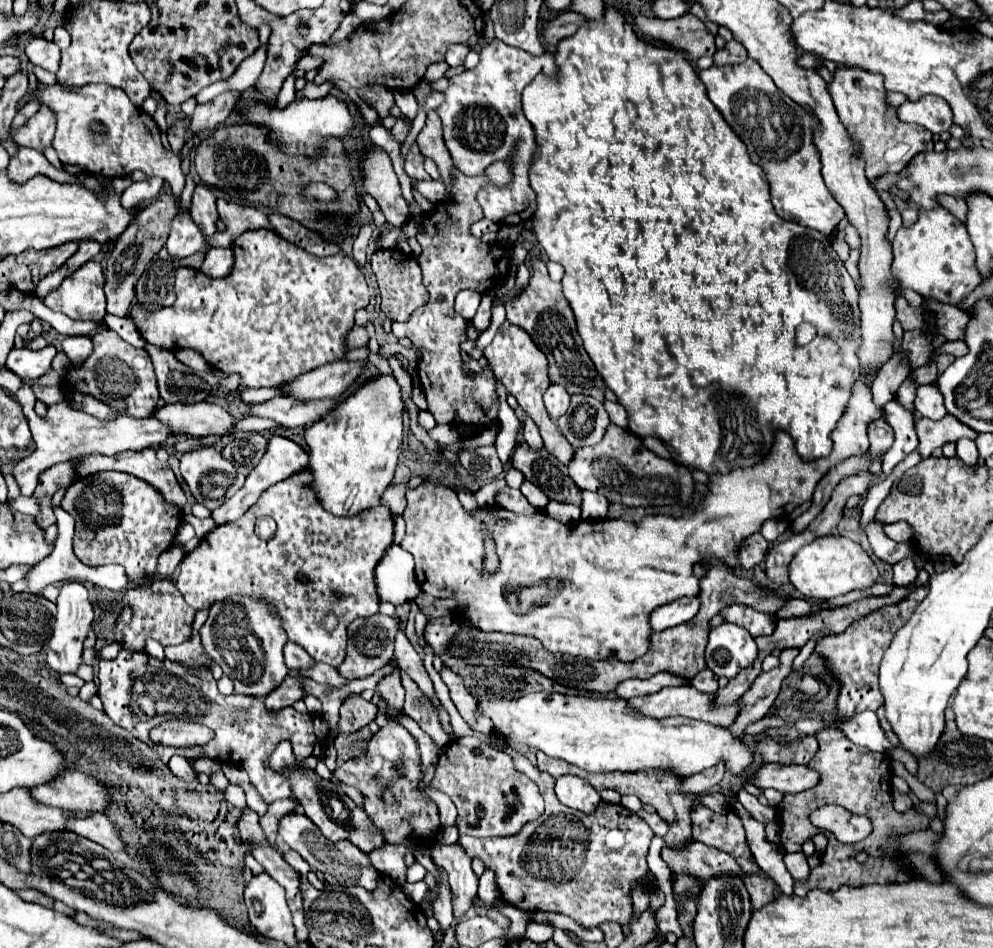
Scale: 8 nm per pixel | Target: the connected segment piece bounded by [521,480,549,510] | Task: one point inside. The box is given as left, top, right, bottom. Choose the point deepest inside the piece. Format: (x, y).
(534, 494)

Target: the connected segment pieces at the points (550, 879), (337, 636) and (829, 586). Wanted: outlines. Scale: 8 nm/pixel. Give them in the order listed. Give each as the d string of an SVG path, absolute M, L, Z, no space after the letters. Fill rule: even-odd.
M511 746L505 748L507 754L515 758L515 768L519 768L523 774L527 774L539 788L541 796L545 800L545 812L523 826L521 832L511 836L499 836L499 838L467 838L459 836L457 844L465 850L469 858L479 858L485 868L495 872L495 886L499 890L499 898L505 904L511 904L523 912L561 912L575 922L579 922L583 928L595 928L601 922L619 922L627 924L631 918L631 882L635 878L641 878L647 872L647 850L651 844L651 838L655 836L653 830L647 826L643 818L629 812L621 804L609 804L601 802L593 814L583 814L577 810L569 810L565 804L559 802L559 798L553 792L555 778L547 772L541 772L535 768L525 756L517 754Z
M301 470L299 474L277 482L267 492L263 492L259 502L255 502L255 506L251 506L251 510L247 510L247 514L243 514L239 520L221 524L209 532L201 540L199 548L183 558L177 576L177 588L181 590L187 604L195 610L211 606L213 602L233 594L267 598L279 610L289 640L303 646L317 662L337 668L345 660L347 624L359 616L377 614L379 596L373 582L373 570L393 542L393 514L387 504L379 502L377 506L367 508L355 516L335 516L323 508L315 490L305 490L305 486L313 480L311 476L313 474L309 470ZM259 516L271 516L277 522L277 532L271 540L261 540L253 532L255 520ZM299 574L305 574L309 582L299 582ZM327 612L335 612L339 616L339 626L335 632L325 632L321 628L321 618Z
M845 536L815 538L809 546L801 548L795 554L789 566L789 578L793 586L807 598L815 598L815 600L831 600L851 590L871 588L877 582L877 576L879 576L879 570L871 560L871 556L857 542Z

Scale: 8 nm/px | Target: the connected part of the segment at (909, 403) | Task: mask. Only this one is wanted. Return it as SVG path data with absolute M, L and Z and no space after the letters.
M905 378L903 384L899 386L897 394L895 394L895 400L905 406L909 412L915 412L915 400L911 400L911 378Z

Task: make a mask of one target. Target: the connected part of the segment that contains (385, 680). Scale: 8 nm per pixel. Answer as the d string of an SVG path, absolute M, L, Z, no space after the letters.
M393 670L391 674L383 676L377 682L377 692L381 694L383 702L377 704L381 712L385 712L385 708L395 708L395 710L403 710L403 700L405 700L405 688L401 684L401 670Z

